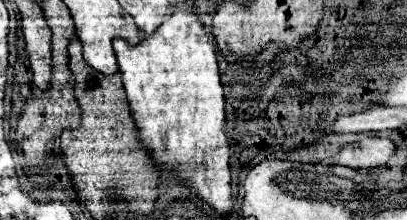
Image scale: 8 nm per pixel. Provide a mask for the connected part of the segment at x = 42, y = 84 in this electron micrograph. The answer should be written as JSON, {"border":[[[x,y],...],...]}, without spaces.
{"border":[[[29,58],[33,70],[33,82],[39,90],[47,90],[51,86],[51,58]]]}

